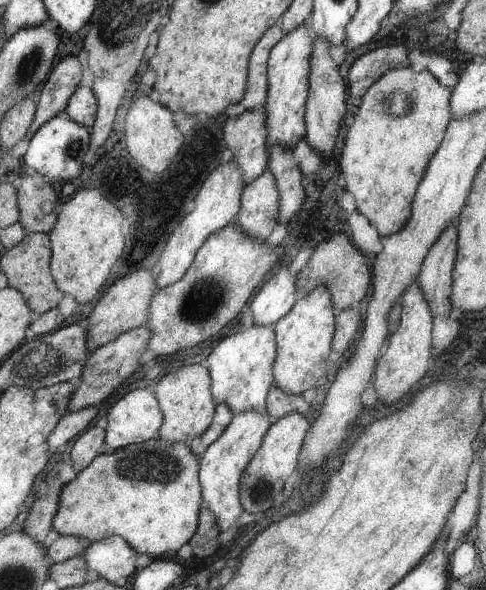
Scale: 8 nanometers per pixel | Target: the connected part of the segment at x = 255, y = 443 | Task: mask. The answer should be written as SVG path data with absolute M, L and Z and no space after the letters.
M244 411L233 415L232 422L222 436L213 442L201 455L200 482L203 486L203 507L210 510L219 526L219 532L226 532L236 524L236 519L245 511L240 498L243 474L251 464L252 457L259 452L263 438L274 420L266 412Z

